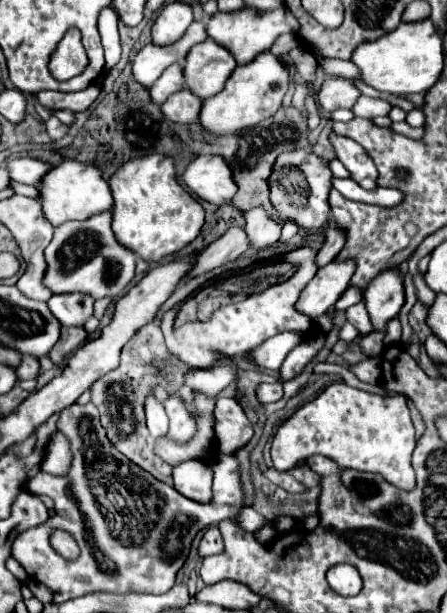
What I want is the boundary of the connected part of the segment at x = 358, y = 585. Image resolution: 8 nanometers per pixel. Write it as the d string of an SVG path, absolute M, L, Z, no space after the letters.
M334 565L334 569L328 571L328 583L342 595L354 595L358 589L362 589L362 579L352 565Z

